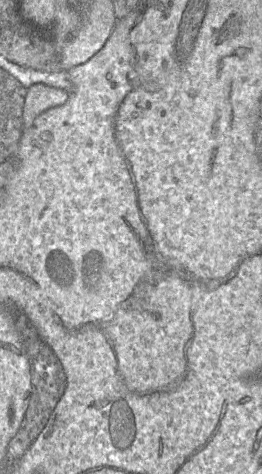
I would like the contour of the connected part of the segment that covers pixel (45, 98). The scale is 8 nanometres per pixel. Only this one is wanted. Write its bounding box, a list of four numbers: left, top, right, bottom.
[23,83,68,130]

